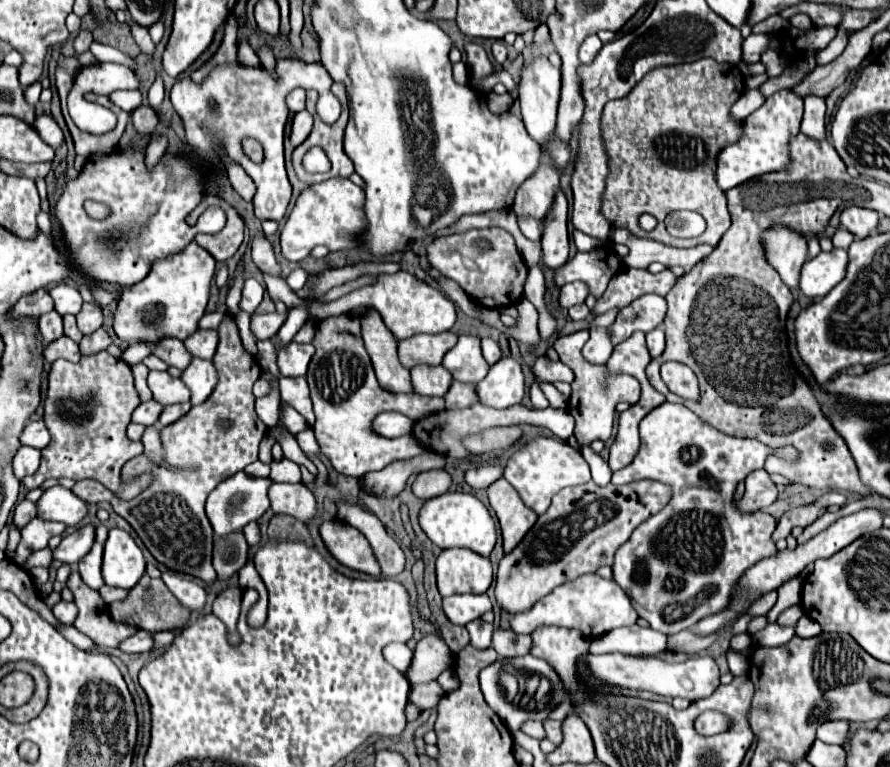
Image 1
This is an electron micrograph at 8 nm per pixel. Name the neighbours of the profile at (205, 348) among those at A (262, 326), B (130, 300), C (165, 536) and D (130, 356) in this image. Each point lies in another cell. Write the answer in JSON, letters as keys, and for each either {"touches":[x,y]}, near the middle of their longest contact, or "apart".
{"A":"apart","B":{"touches":[191,334]},"C":{"touches":[217,344]},"D":"apart"}

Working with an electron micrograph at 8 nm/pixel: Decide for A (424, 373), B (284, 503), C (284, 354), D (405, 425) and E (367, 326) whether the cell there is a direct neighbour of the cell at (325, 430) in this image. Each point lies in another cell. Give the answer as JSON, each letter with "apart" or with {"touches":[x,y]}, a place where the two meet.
{"A":{"touches":[426,395]},"B":"apart","C":{"touches":[311,358]},"D":{"touches":[385,436]},"E":{"touches":[372,364]}}

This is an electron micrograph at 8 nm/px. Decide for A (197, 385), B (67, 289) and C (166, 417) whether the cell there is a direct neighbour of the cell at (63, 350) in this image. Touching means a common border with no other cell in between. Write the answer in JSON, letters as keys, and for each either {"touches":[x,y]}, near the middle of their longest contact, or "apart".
{"A":"apart","B":"apart","C":"apart"}

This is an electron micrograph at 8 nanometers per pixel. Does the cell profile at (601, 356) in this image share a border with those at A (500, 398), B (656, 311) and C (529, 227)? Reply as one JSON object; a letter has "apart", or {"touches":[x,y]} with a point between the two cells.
{"A":"apart","B":{"touches":[609,337]},"C":"apart"}

